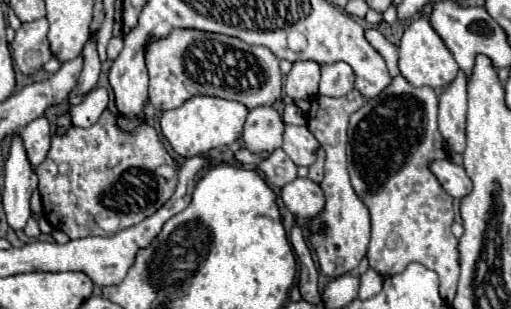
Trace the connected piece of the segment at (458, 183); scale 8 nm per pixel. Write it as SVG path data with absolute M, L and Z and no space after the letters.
M436 159L430 163L430 171L436 175L440 185L444 187L446 193L452 197L464 197L468 189L472 189L472 181L468 181L468 175L460 165L454 165L448 159Z

